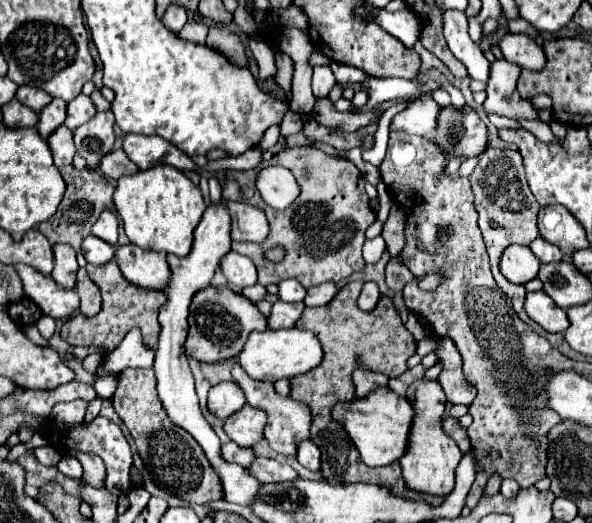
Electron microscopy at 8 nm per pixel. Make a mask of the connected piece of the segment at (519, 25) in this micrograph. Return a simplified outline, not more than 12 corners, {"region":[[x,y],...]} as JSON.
{"region":[[521,16],[509,22],[511,32],[523,32],[531,38],[537,30],[525,22]]}

